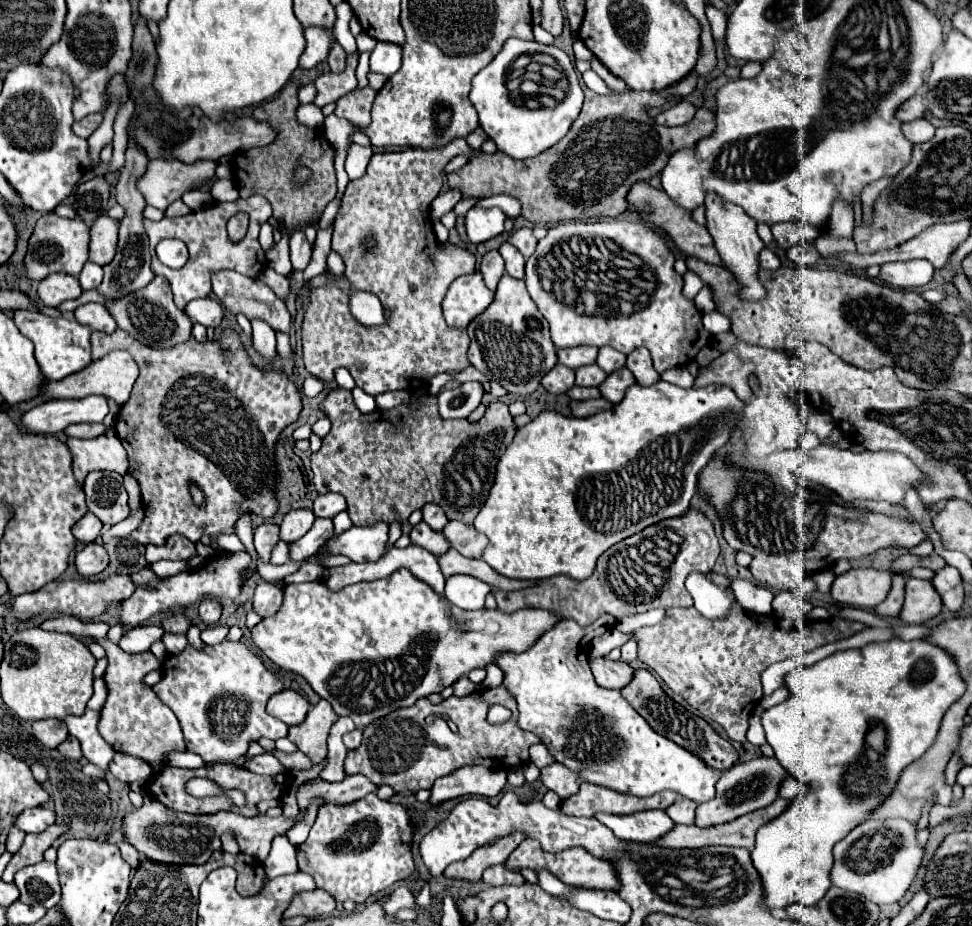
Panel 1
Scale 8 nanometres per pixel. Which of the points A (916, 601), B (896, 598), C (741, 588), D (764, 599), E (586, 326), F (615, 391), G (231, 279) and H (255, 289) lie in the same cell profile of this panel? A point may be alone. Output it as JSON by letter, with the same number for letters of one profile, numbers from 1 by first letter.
{"A":1,"B":2,"C":3,"D":3,"E":4,"F":5,"G":6,"H":6}

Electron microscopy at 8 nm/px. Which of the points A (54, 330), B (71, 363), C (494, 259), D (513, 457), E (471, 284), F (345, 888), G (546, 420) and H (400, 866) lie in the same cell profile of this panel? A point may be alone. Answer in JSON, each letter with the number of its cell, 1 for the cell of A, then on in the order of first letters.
{"A":1,"B":1,"C":2,"D":3,"E":4,"F":5,"G":3,"H":5}

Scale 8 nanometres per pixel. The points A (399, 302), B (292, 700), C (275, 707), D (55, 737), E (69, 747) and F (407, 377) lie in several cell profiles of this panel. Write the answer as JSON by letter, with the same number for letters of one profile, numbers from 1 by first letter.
{"A":1,"B":2,"C":2,"D":3,"E":4,"F":1}

